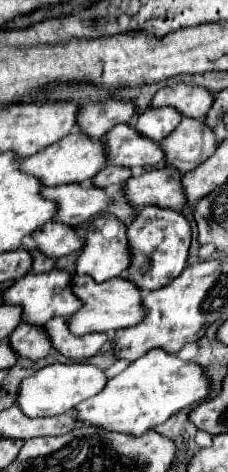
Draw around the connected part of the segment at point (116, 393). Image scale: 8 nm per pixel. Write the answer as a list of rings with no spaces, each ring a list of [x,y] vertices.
[[[155,348],[153,352],[147,352],[145,356],[137,358],[135,362],[131,362],[121,374],[117,374],[111,380],[107,380],[105,388],[97,396],[77,404],[75,420],[81,426],[89,424],[89,426],[105,428],[107,432],[113,430],[113,432],[125,432],[129,436],[141,436],[147,430],[155,428],[157,424],[163,424],[175,412],[187,408],[187,406],[203,402],[207,396],[209,396],[209,380],[207,380],[207,376],[205,376],[201,366],[197,366],[193,362],[179,360],[175,354],[167,354],[167,352],[161,352],[159,348]]]

